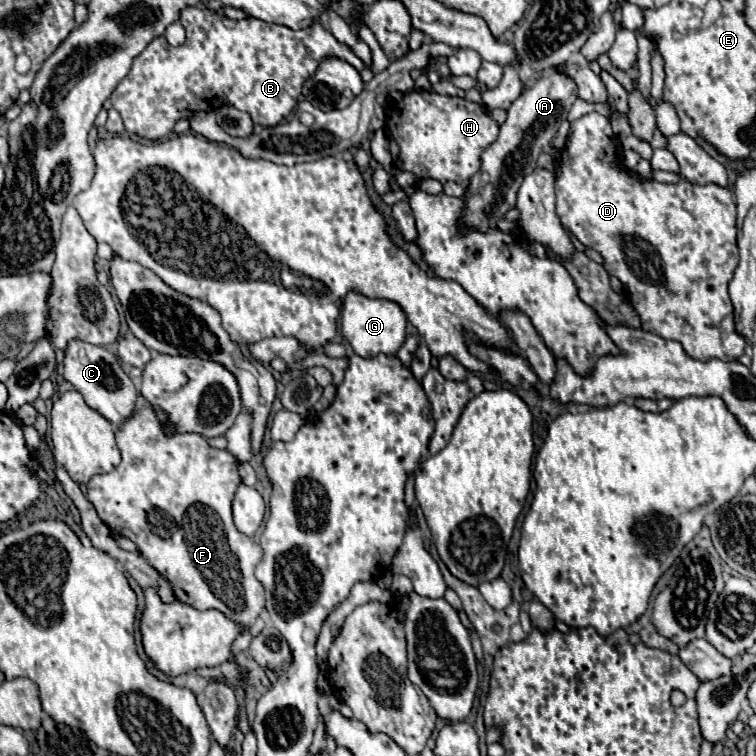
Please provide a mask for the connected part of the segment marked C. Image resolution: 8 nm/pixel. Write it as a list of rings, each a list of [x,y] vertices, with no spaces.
[[[72,340],[72,344],[68,344],[64,358],[64,378],[84,396],[90,408],[98,410],[114,426],[122,426],[128,418],[134,416],[138,390],[134,388],[130,376],[124,372],[116,354],[112,354],[110,350],[82,340]]]

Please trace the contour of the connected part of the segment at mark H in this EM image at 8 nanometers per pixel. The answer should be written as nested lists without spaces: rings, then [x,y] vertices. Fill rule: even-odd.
[[[410,90],[396,102],[386,116],[386,130],[400,146],[396,156],[398,170],[412,172],[418,180],[436,178],[438,182],[466,184],[478,172],[480,154],[498,138],[498,124],[484,106],[466,98],[440,96],[428,90]]]

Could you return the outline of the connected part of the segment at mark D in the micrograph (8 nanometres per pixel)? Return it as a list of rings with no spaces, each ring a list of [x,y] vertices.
[[[590,112],[578,120],[574,120],[570,124],[570,136],[568,136],[568,142],[566,142],[566,148],[562,150],[560,154],[560,160],[558,160],[558,166],[556,166],[556,212],[562,220],[564,226],[570,228],[570,232],[588,248],[594,248],[602,258],[604,258],[604,268],[610,276],[618,278],[626,292],[628,292],[628,300],[630,304],[634,306],[634,310],[638,312],[640,320],[642,320],[642,330],[646,332],[652,332],[652,334],[658,334],[666,340],[676,340],[684,346],[684,350],[690,354],[690,356],[696,356],[700,360],[708,360],[708,358],[718,358],[718,360],[724,360],[724,362],[730,362],[730,360],[738,360],[742,354],[744,354],[744,348],[748,346],[748,338],[742,336],[738,330],[736,330],[736,322],[734,322],[734,308],[732,308],[732,302],[730,302],[730,296],[728,296],[728,284],[734,276],[734,270],[736,270],[736,264],[738,264],[738,248],[736,248],[736,202],[734,202],[734,196],[728,188],[720,188],[716,184],[706,184],[706,186],[698,186],[698,184],[692,184],[688,180],[680,180],[676,184],[664,184],[664,182],[656,182],[656,180],[644,180],[644,178],[638,178],[632,170],[626,170],[626,168],[618,168],[620,166],[620,158],[622,158],[622,152],[620,152],[620,144],[618,144],[618,138],[616,134],[612,132],[612,126],[608,122],[606,116],[598,114],[598,112]]]

